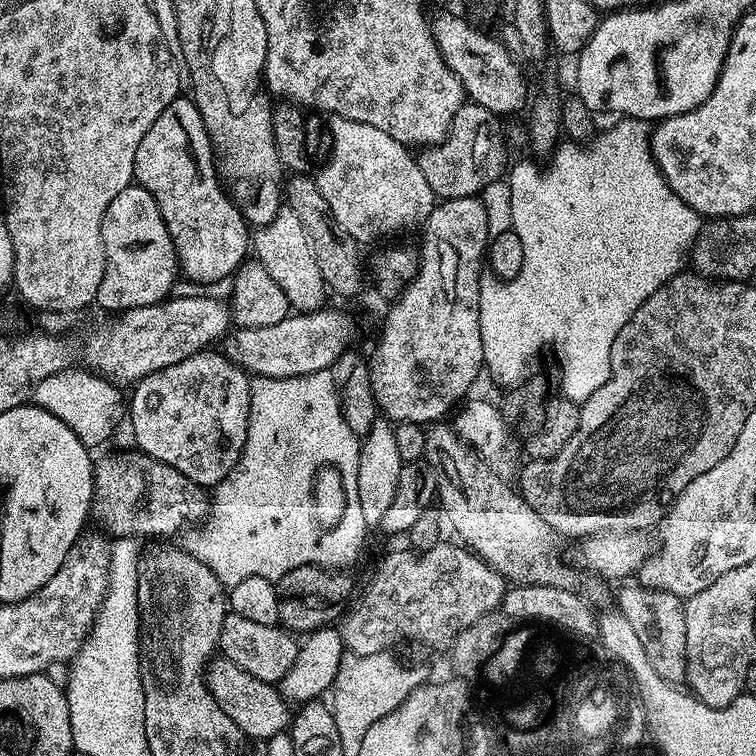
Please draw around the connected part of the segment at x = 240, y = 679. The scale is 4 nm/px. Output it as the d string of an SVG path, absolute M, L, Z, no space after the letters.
M220 656L213 659L206 671L205 680L212 697L245 737L267 740L285 731L291 723L292 712L274 684L267 684L248 674L238 665Z

